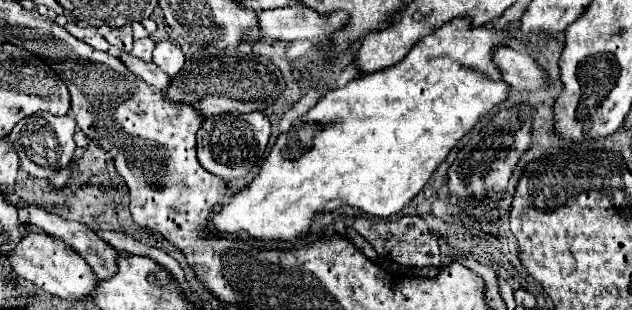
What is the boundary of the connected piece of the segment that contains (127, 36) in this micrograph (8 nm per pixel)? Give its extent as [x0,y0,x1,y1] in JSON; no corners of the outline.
[107,26,133,52]

